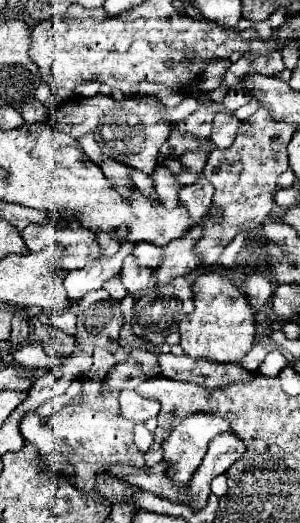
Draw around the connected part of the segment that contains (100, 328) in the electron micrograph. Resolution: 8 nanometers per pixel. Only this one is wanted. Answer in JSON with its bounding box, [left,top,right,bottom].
[59,289,123,379]

